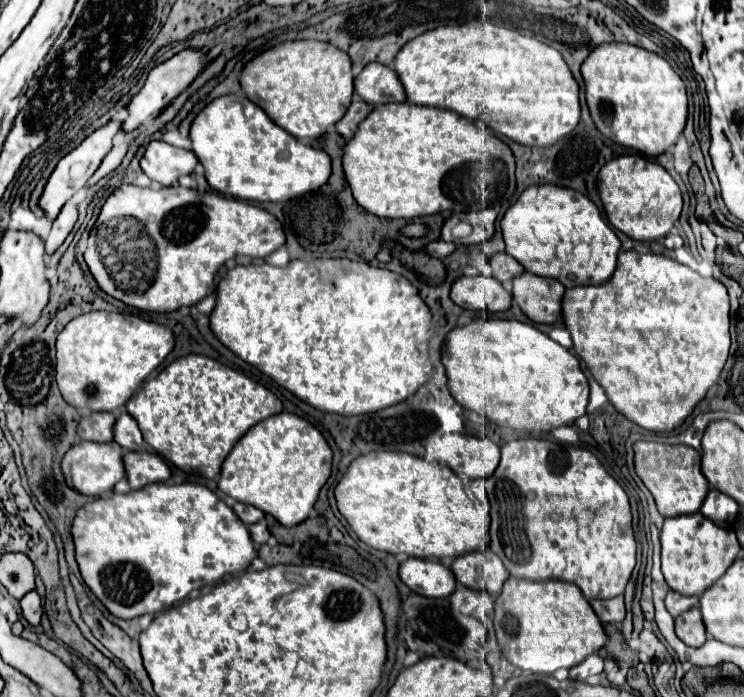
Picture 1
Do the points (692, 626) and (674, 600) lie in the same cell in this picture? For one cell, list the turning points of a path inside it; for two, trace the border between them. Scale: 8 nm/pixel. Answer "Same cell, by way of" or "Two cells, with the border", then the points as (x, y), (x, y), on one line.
Two cells, with the border (675, 619), (678, 616), (680, 616), (680, 614), (683, 614), (684, 612), (687, 612), (688, 610), (691, 610), (692, 608), (698, 606)

